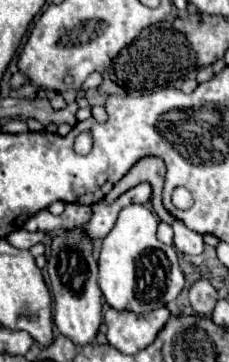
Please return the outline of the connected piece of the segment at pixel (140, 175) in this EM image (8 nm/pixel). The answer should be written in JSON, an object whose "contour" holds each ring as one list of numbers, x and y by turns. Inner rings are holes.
{"contour":[[160,157,140,159,140,163,136,163,136,167,132,167,132,171,128,171,128,175,124,175,124,179,120,179,120,183,116,183,116,187,104,197,104,201,114,203,122,193,136,187,138,183,148,183,152,187,154,213,160,217,160,221,172,223,174,217,164,209,162,197,160,197,162,185,164,185,164,175,166,175,166,167,164,167,164,161]]}

